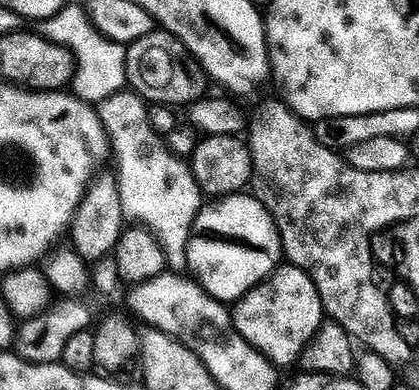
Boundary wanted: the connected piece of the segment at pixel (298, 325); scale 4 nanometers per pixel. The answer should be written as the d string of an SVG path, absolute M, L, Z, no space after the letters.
M293 265L279 266L274 274L233 304L235 329L279 369L299 362L302 351L322 327L324 312L320 293L308 273Z

